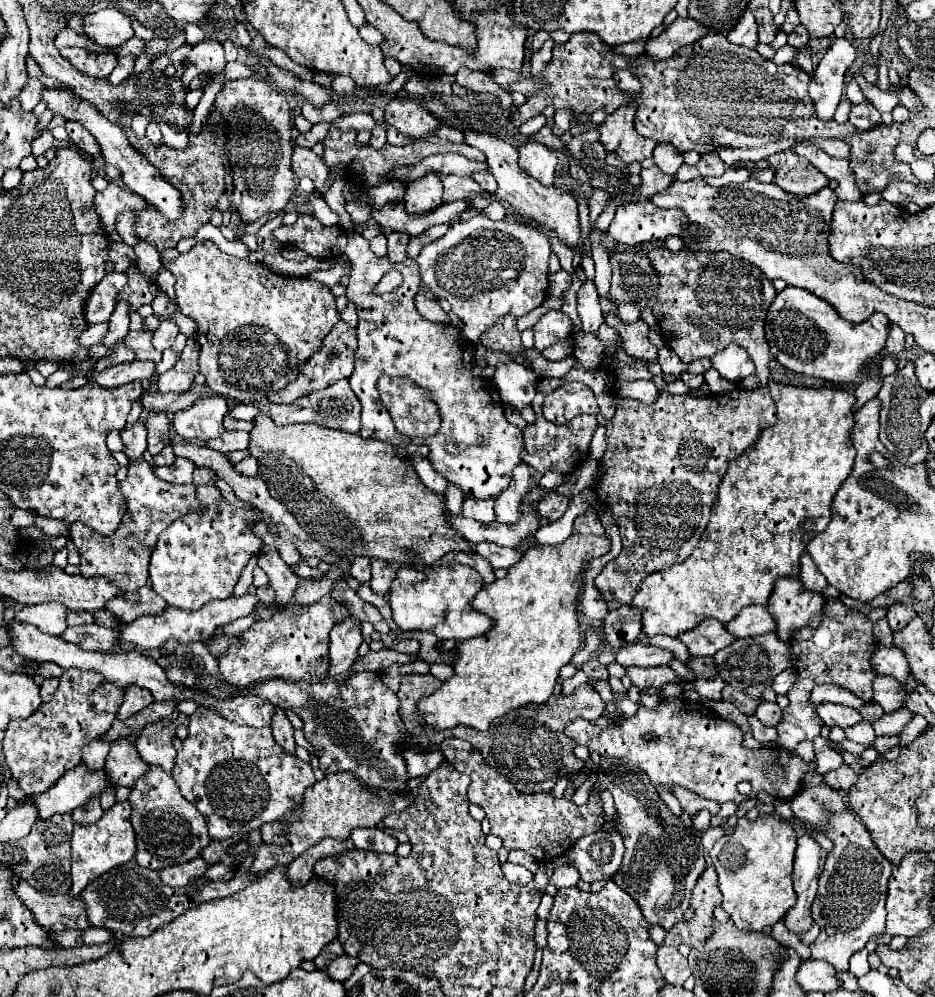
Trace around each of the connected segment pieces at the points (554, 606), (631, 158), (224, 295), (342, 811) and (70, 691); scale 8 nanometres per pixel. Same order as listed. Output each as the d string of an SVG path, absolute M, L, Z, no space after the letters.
M571 534L559 546L533 546L525 550L523 558L507 570L507 576L495 580L479 590L473 600L473 608L491 616L495 628L489 634L465 640L457 646L457 660L453 664L455 676L451 676L437 692L429 698L419 700L419 712L425 722L435 730L447 730L457 724L465 724L477 730L487 730L489 724L509 710L525 706L529 702L547 702L553 694L559 668L565 666L581 646L581 626L577 600L581 592L581 568L591 558L607 554L611 550L611 540L607 536L583 536Z
M619 106L613 114L607 116L603 126L599 126L601 142L605 144L605 150L621 156L625 164L651 158L657 146L657 142L635 132L635 126L633 126L635 116L627 118L629 114L631 112L627 110L627 106Z
M211 240L195 244L177 260L161 260L177 278L177 302L183 314L197 322L197 342L201 346L199 372L207 378L207 386L223 398L239 404L261 402L269 394L283 390L297 370L319 350L325 334L339 322L335 296L331 290L309 278L289 278L273 274L263 264L249 264L247 260L221 252Z
M353 772L327 774L323 780L315 782L311 788L305 790L303 804L301 804L303 818L299 818L297 810L291 810L283 818L283 822L289 824L287 842L283 846L263 844L255 852L255 864L251 868L261 874L275 866L289 866L301 852L305 852L309 846L317 844L321 838L331 836L337 840L347 840L355 828L375 828L387 814L391 814L393 810L399 812L405 806L409 806L407 798L403 798L403 796L381 798L373 790L367 790L367 786L363 786L361 780Z
M65 670L53 698L27 720L13 720L5 730L3 752L13 780L27 796L37 796L55 786L57 778L81 764L81 750L111 728L123 702L123 688L105 682L91 670Z

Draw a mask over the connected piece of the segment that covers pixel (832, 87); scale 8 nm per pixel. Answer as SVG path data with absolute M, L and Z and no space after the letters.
M835 38L817 64L809 84L809 96L815 104L815 114L819 120L831 122L843 96L845 72L855 62L855 56L857 52L849 38Z

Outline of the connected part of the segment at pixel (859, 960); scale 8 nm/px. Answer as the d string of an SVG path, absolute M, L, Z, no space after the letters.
M863 948L861 952L857 950L857 954L853 954L853 958L851 958L851 968L849 968L849 972L853 974L853 976L863 976L865 972L869 972L869 964L867 964L867 950Z

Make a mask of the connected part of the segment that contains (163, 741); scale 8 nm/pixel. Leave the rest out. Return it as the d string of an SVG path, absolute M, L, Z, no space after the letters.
M179 714L177 720L170 723L158 721L150 723L139 732L139 738L135 740L139 756L149 766L161 766L165 772L173 772L173 762L177 756L177 750L171 744L176 736L179 726L188 727L189 716Z

